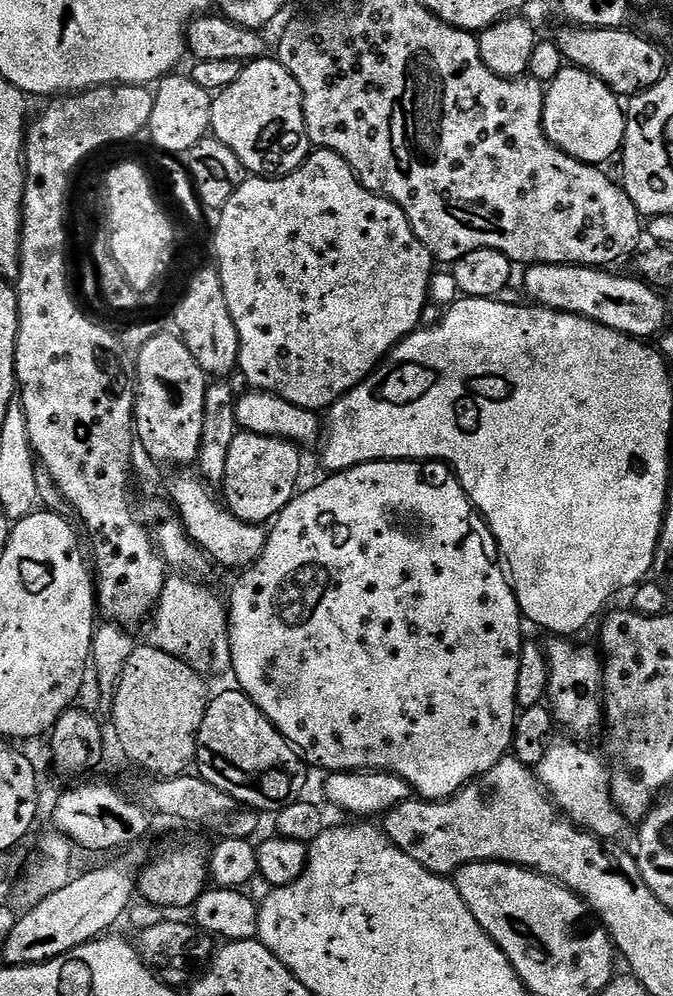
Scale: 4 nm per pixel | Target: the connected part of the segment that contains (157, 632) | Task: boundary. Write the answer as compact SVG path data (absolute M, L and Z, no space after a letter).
M169 579L154 609L152 638L150 644L161 648L166 654L188 663L196 672L227 673L232 666L232 651L228 637L228 613L223 599L219 600L208 588L195 584L195 579Z

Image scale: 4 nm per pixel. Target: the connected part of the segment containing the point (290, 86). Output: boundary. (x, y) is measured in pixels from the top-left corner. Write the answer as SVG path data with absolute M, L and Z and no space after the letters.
M261 58L244 64L238 82L223 88L212 101L211 135L238 154L249 173L275 178L303 166L313 151L304 125L304 95L279 59Z

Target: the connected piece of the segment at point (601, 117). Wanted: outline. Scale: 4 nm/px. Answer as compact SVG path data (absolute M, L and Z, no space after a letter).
M565 66L547 85L544 94L544 132L575 160L604 166L611 156L619 157L628 130L628 117L621 97L585 68Z

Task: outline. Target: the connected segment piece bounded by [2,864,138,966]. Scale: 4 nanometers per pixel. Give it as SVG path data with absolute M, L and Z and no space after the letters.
M104 864L85 876L72 878L60 890L55 890L49 897L42 898L37 905L27 909L17 919L10 938L2 945L4 952L3 963L8 966L23 966L26 964L45 964L59 956L64 956L78 946L88 944L92 940L99 940L101 936L111 933L119 920L125 919L130 905L138 892L138 872L128 864Z

